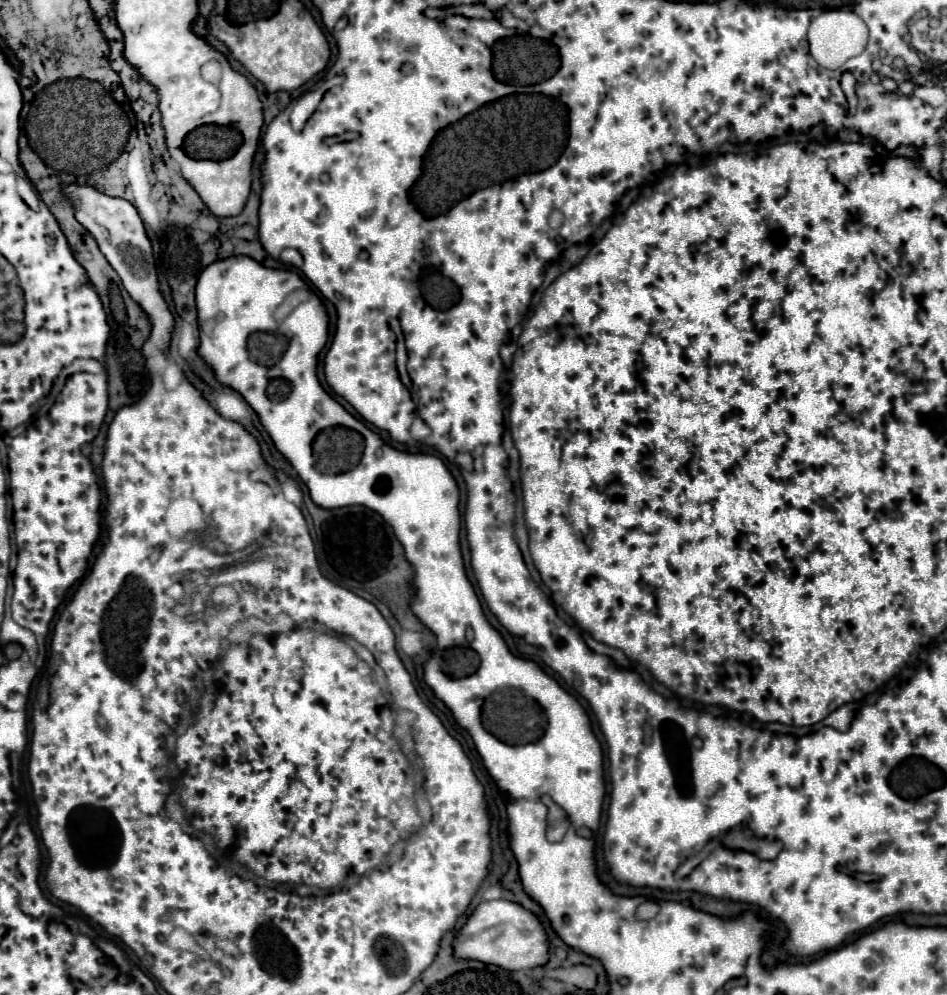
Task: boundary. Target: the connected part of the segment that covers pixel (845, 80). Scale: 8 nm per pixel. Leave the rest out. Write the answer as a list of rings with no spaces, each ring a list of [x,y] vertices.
[[[845,72],[845,74],[841,76],[840,84],[845,94],[845,98],[847,98],[847,104],[849,104],[847,114],[849,114],[849,116],[853,116],[853,114],[855,114],[855,108],[857,108],[857,96],[855,96],[855,76],[853,76],[851,72]]]

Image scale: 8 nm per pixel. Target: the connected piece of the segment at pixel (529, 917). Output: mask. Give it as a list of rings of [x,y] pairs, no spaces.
[[[507,900],[481,902],[469,916],[465,928],[457,936],[453,948],[459,958],[481,960],[505,970],[529,970],[549,962],[549,936],[541,920],[521,904]]]

